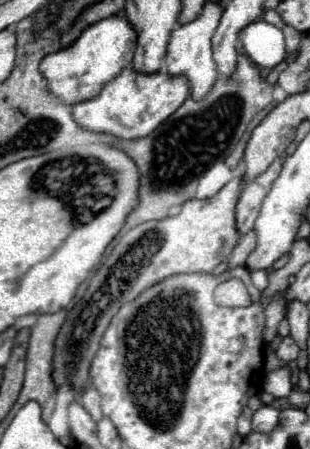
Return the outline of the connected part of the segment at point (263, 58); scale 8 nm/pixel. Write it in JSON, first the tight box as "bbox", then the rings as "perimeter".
{"bbox":[239,20,285,68],"perimeter":[[[255,20],[245,26],[239,32],[239,42],[259,68],[275,68],[285,58],[283,32],[265,20]]]}

